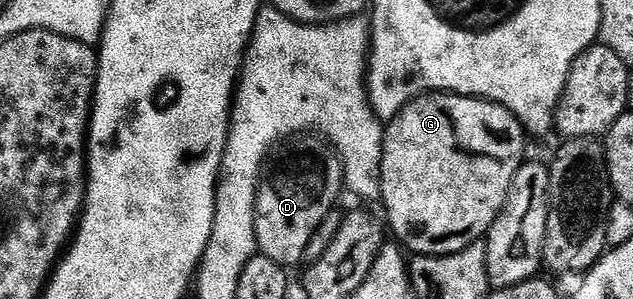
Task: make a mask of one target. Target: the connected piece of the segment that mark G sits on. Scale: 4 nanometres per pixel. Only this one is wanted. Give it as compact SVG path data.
M426 92L420 98L408 102L395 117L388 119L385 126L383 140L383 164L381 165L381 197L380 205L385 205L384 217L387 219L388 229L398 243L406 251L417 256L440 256L442 254L458 254L473 242L480 242L488 234L491 224L505 207L511 184L517 175L517 169L526 161L525 141L527 135L521 122L507 108L494 102L486 102L484 98L465 98L462 94L446 94L444 92Z

